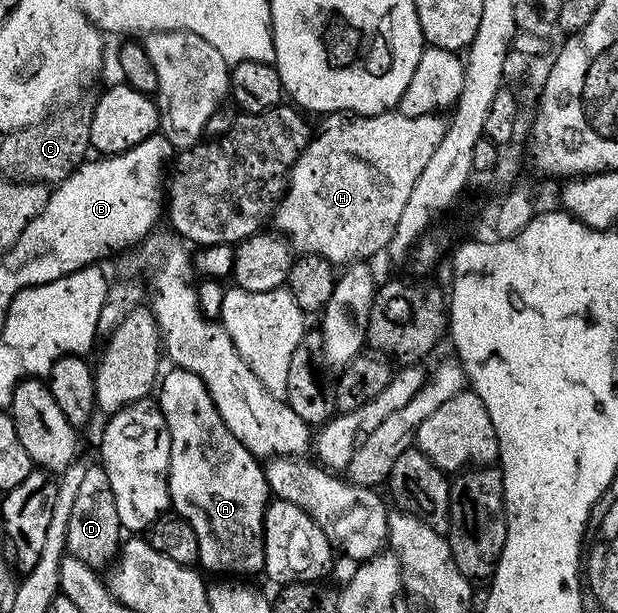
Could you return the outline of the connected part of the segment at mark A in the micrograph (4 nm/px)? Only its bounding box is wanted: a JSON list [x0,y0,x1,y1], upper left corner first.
[156,367,272,575]

